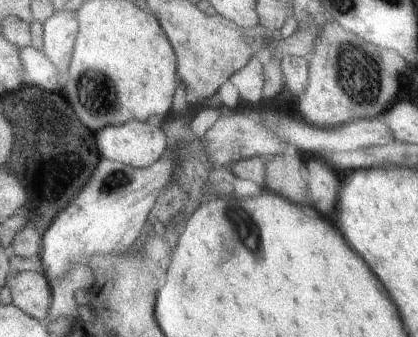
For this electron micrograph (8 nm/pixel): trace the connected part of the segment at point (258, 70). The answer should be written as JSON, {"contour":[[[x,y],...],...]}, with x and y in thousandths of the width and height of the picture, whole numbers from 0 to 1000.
{"contour":[[[603,166],[598,190],[579,208],[569,208],[560,226],[555,226],[555,249],[574,267],[574,285],[584,303],[603,303],[603,309],[617,309],[627,303],[627,267],[632,267],[632,202],[627,184]]]}

